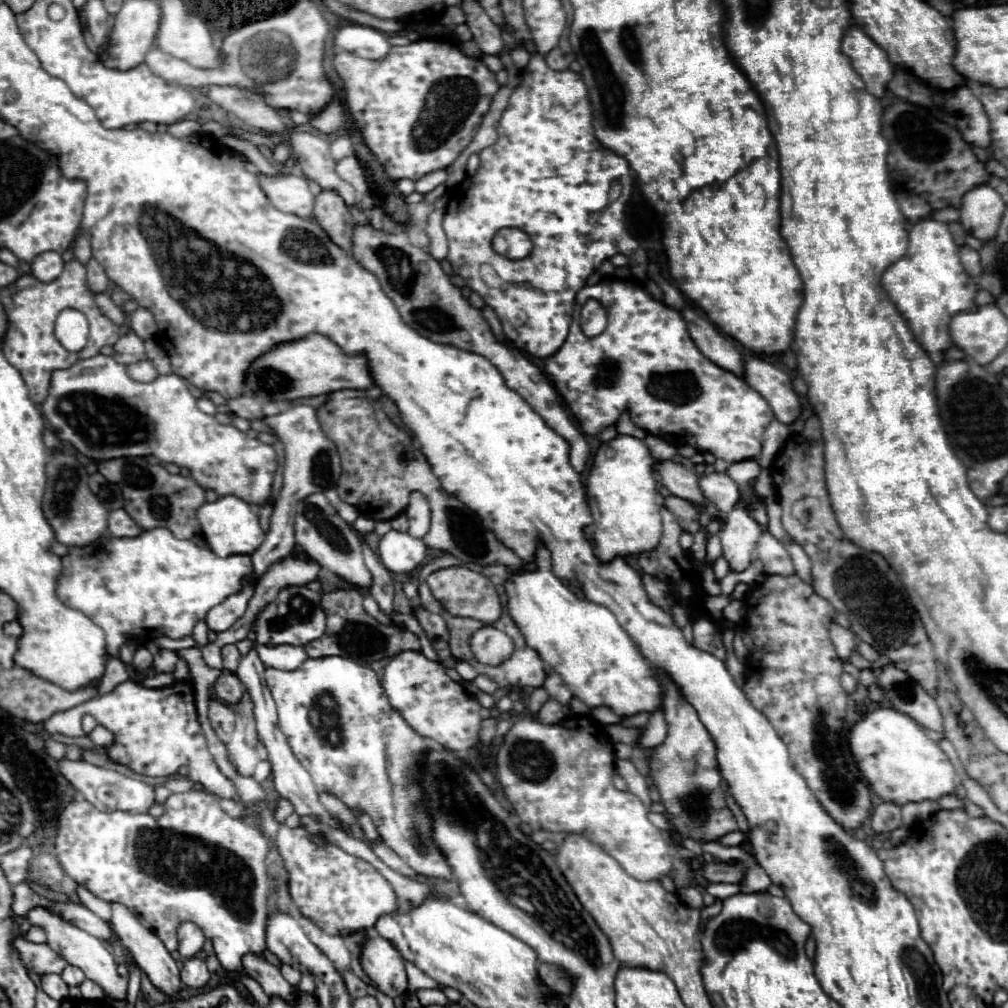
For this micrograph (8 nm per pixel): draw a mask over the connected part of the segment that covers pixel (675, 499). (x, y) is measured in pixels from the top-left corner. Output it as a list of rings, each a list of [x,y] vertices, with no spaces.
[[[671,494],[671,496],[665,496],[665,506],[675,514],[675,518],[679,520],[679,524],[685,532],[691,532],[691,534],[699,532],[699,528],[701,528],[699,516],[697,516],[695,506],[689,500],[683,500],[683,498]]]

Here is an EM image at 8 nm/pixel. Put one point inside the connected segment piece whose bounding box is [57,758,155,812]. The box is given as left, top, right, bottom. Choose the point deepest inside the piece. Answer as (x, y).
(108, 790)

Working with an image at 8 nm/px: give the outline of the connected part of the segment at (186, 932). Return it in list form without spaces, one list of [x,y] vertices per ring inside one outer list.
[[[183,922],[177,928],[177,936],[179,936],[179,954],[183,958],[195,956],[205,944],[205,934],[195,922]]]

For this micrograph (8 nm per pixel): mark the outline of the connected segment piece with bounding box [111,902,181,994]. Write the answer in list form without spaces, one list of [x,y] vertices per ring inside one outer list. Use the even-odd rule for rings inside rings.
[[[111,902],[111,926],[113,926],[115,934],[117,934],[119,938],[123,938],[123,944],[129,948],[129,952],[131,952],[135,964],[149,976],[149,980],[151,980],[159,990],[163,990],[165,994],[175,994],[175,992],[181,988],[179,968],[177,968],[173,956],[169,954],[169,950],[165,948],[165,944],[163,944],[151,930],[147,930],[147,928],[135,918],[135,914],[133,914],[127,906],[123,906],[123,904],[119,904],[119,902]]]

